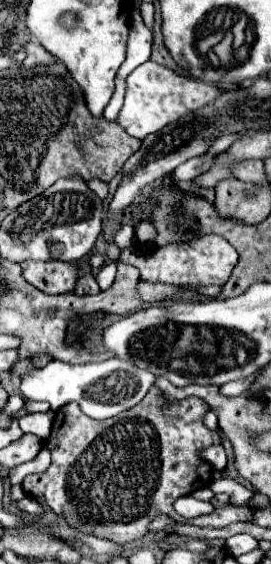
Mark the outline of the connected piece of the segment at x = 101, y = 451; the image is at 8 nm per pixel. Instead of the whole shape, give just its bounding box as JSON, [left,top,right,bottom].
[22,387,252,543]

